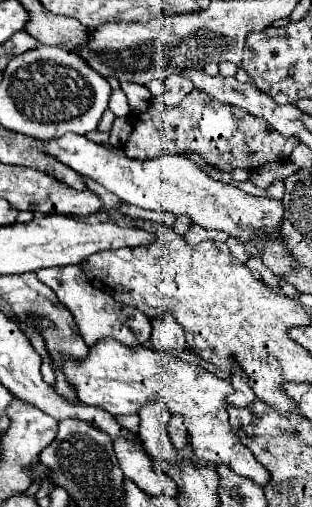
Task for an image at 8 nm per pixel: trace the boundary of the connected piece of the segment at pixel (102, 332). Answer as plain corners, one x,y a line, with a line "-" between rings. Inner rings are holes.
80,266
42,268
36,272
36,276
40,278
40,282
50,286
56,292
58,300
72,312
72,316
80,328
80,336
84,338
88,348
94,346
94,342
102,342
102,338
114,338
130,348
146,346
150,342
152,322
148,318
144,318
144,314
140,310
134,310
132,306
126,306
122,302
114,302
114,298
110,298
110,294
90,286
90,282

